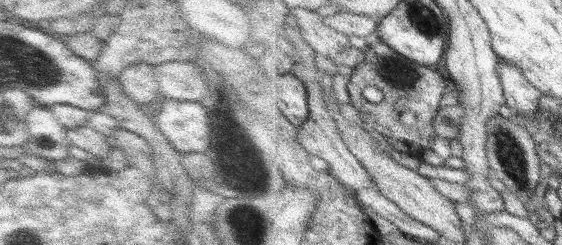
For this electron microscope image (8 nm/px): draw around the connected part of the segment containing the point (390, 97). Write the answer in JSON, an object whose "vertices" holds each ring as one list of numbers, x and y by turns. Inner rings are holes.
{"vertices":[[380,37,364,54,365,60,350,71,351,79,348,83,351,103,360,111,362,121,382,134,398,151,409,154,431,149,438,136,435,127,436,116,441,111,440,103,448,92,451,80,439,73,435,67,425,67,408,60],[370,85,383,90,385,98,382,102,371,103,364,97,364,89]]}

